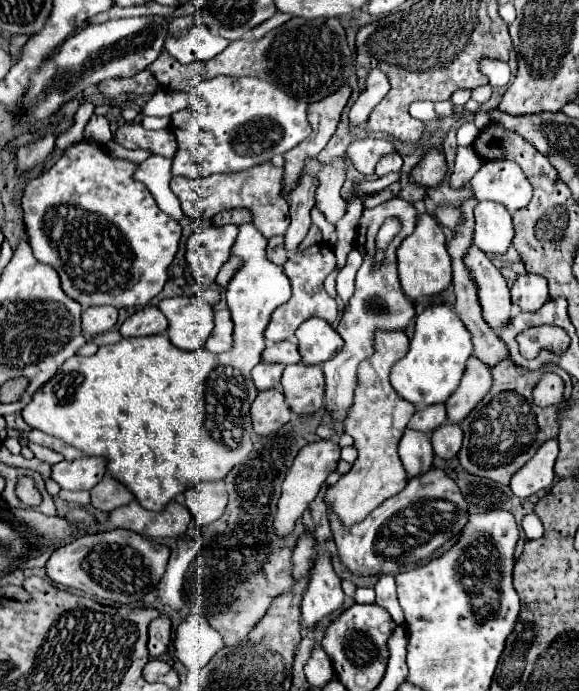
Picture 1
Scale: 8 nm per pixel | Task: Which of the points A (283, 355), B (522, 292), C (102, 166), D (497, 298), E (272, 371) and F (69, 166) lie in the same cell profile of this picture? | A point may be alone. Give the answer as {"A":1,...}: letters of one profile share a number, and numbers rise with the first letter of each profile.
{"A":1,"B":2,"C":3,"D":4,"E":5,"F":3}

